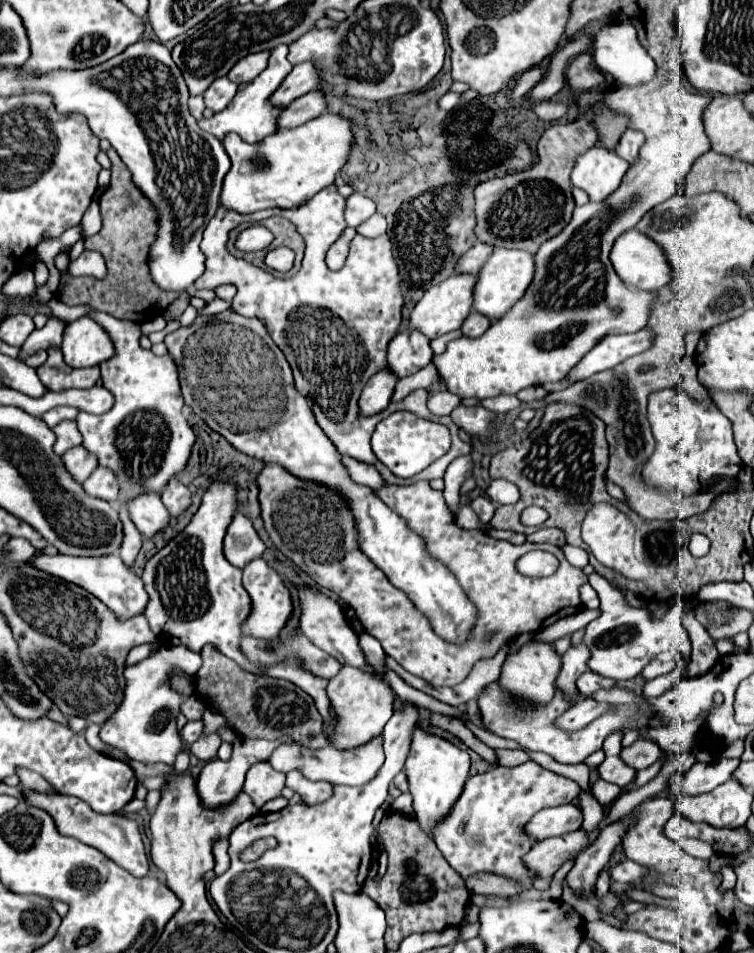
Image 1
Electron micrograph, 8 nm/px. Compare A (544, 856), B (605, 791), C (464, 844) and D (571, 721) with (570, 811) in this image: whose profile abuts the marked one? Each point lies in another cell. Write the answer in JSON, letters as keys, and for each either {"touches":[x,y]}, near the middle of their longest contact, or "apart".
{"A":{"touches":[558,835]},"B":"apart","C":{"touches":[536,813]},"D":"apart"}

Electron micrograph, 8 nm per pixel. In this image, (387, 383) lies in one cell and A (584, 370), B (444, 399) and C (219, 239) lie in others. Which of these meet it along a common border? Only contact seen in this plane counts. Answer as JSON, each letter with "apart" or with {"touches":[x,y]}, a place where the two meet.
{"A":"apart","B":"apart","C":{"touches":[362,391]}}

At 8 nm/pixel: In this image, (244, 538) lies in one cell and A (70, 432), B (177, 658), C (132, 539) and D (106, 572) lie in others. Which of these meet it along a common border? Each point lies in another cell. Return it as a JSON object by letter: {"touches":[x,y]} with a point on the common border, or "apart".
{"A":"apart","B":"apart","C":"apart","D":"apart"}

